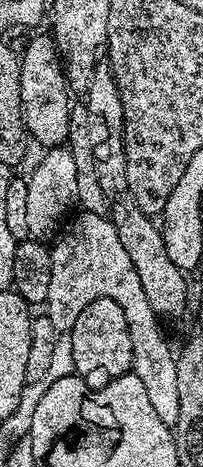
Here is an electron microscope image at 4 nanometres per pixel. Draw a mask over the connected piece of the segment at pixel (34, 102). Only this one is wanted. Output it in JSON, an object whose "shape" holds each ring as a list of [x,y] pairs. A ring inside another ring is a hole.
{"shape":[[[51,34],[32,38],[20,55],[20,97],[25,132],[44,149],[59,148],[70,135],[70,92],[64,76],[59,51]],[[64,140],[64,142],[62,142]]]}

